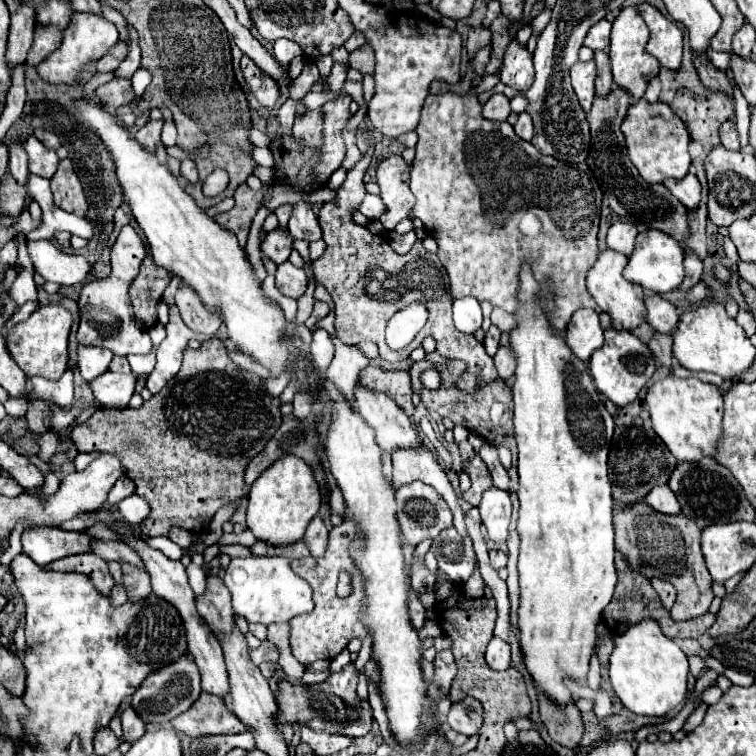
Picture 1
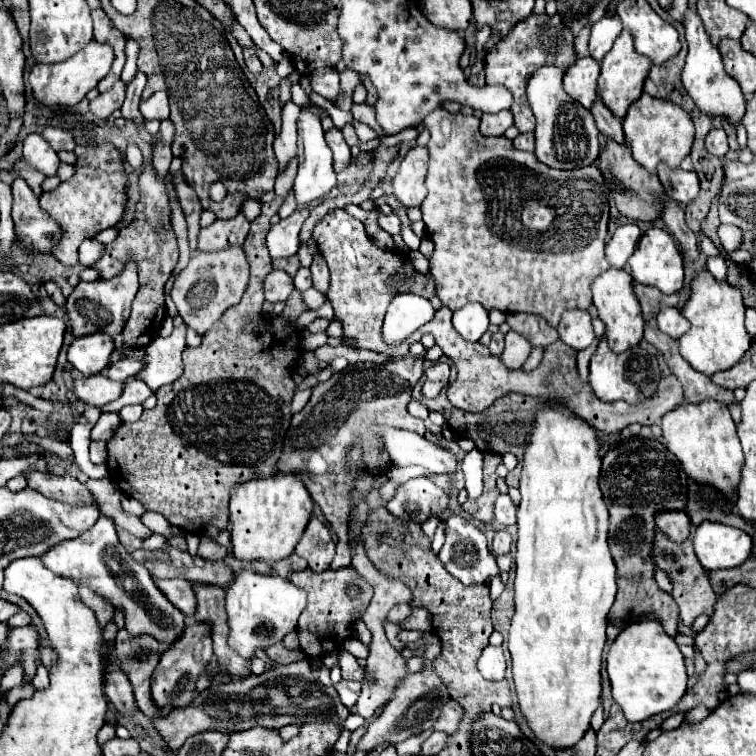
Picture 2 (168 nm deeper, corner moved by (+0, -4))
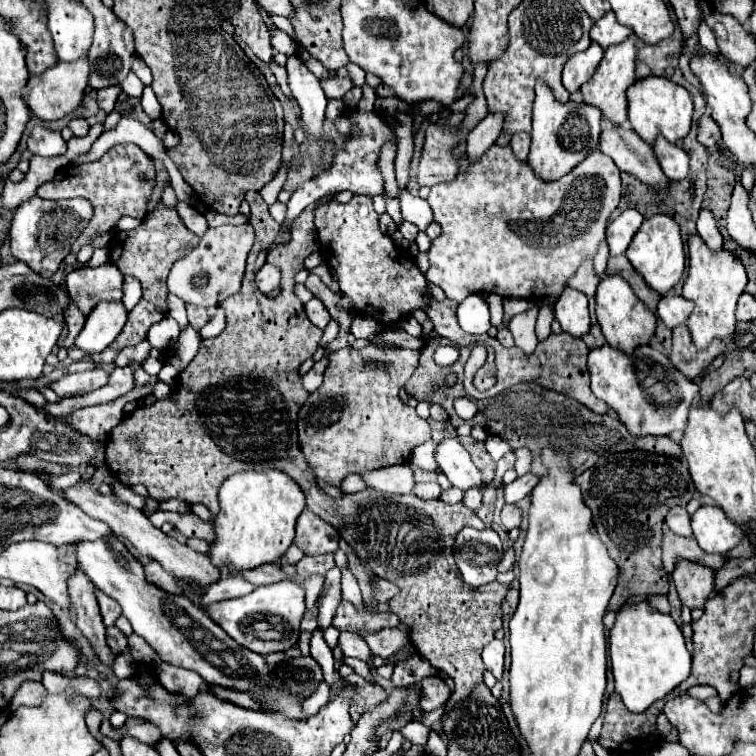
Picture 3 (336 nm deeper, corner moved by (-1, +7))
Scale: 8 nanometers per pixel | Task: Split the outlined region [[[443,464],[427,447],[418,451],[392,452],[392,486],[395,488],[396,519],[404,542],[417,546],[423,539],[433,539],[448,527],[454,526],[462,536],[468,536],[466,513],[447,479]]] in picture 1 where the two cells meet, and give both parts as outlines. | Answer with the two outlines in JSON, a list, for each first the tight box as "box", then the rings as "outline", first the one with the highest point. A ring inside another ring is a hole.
[{"box":[391,446,468,536],"outline":[[[425,446],[420,447],[418,451],[396,450],[392,452],[391,484],[395,490],[412,481],[421,481],[430,485],[449,504],[453,512],[453,526],[457,528],[458,533],[468,536],[466,513],[460,507],[459,498],[447,478],[443,464]]]},{"box":[395,481,453,546],"outline":[[[421,481],[399,487],[395,493],[396,519],[404,542],[417,546],[423,539],[433,539],[448,527],[453,526],[453,512],[445,498],[430,485]]]}]

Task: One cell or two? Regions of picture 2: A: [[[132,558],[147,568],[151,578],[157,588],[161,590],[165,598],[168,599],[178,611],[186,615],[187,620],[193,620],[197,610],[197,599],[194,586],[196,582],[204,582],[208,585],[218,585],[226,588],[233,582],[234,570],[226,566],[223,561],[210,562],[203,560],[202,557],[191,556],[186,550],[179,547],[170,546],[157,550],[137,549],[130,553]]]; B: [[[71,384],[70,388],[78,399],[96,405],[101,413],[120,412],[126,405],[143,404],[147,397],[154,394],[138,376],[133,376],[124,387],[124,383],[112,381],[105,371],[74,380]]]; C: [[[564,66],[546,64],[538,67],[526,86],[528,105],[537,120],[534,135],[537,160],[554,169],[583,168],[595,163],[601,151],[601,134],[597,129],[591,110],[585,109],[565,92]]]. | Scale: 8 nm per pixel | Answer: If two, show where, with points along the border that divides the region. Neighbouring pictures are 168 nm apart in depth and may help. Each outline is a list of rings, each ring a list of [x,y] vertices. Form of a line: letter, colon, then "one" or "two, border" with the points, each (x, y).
A: two, border (154, 580), (162, 577), (180, 577), (194, 583)
B: two, border (124, 387), (119, 396), (99, 408)
C: one

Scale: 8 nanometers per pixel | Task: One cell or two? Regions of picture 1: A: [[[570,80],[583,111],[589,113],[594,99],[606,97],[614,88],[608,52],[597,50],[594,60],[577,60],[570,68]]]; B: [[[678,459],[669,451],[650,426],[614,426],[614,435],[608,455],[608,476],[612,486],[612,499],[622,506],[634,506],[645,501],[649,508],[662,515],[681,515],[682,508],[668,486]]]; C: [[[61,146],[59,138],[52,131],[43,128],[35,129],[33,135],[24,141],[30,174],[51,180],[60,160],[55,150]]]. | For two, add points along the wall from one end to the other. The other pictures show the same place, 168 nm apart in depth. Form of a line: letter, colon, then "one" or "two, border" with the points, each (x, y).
A: two, border (594, 59), (595, 78), (593, 83), (596, 96)
B: two, border (667, 484), (656, 485), (644, 497), (644, 500)
C: two, border (33, 135), (44, 144), (54, 150)

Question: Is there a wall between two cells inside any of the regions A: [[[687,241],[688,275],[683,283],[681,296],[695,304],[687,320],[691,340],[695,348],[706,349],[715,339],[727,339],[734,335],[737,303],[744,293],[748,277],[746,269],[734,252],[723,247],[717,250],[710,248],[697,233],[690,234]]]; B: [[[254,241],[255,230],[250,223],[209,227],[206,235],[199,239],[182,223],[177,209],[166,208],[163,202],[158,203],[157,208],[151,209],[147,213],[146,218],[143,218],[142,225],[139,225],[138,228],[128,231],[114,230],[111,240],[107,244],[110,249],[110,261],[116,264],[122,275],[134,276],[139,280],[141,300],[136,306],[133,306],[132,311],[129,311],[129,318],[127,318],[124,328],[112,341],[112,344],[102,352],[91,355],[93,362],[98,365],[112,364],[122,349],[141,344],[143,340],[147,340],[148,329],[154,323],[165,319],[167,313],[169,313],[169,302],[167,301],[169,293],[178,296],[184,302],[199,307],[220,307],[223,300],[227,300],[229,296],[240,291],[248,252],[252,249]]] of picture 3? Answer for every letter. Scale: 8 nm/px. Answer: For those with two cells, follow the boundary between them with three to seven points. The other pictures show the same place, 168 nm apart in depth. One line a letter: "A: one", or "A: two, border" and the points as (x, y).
A: one
B: two, border (199, 239), (196, 247), (171, 266), (166, 277), (166, 286), (169, 292)

